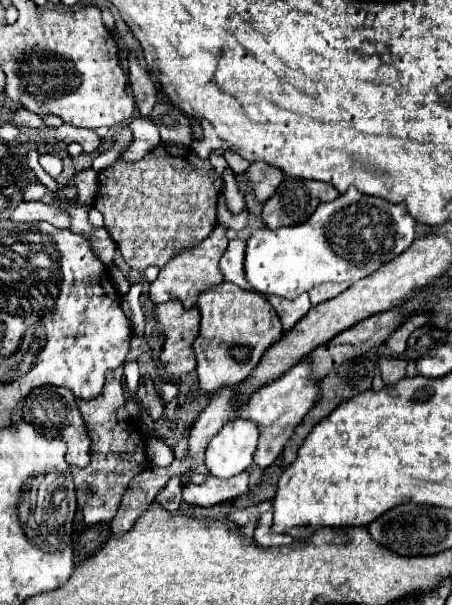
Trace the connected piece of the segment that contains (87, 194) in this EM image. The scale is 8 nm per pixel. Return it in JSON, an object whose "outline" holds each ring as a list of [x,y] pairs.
{"outline":[[[93,169],[81,171],[81,177],[71,177],[63,185],[77,189],[77,197],[73,199],[75,205],[91,205],[95,199],[95,189],[97,189],[97,173]]]}

